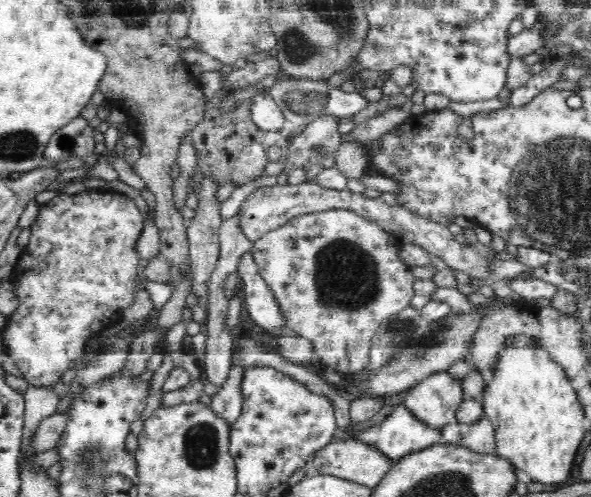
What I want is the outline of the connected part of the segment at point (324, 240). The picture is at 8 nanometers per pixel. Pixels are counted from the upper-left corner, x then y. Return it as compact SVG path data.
M330 209L301 214L275 227L252 242L251 256L274 293L287 327L310 340L316 358L328 369L354 378L361 376L368 365L372 336L382 321L404 310L415 295L414 276L399 255L403 244L402 239L352 210Z

